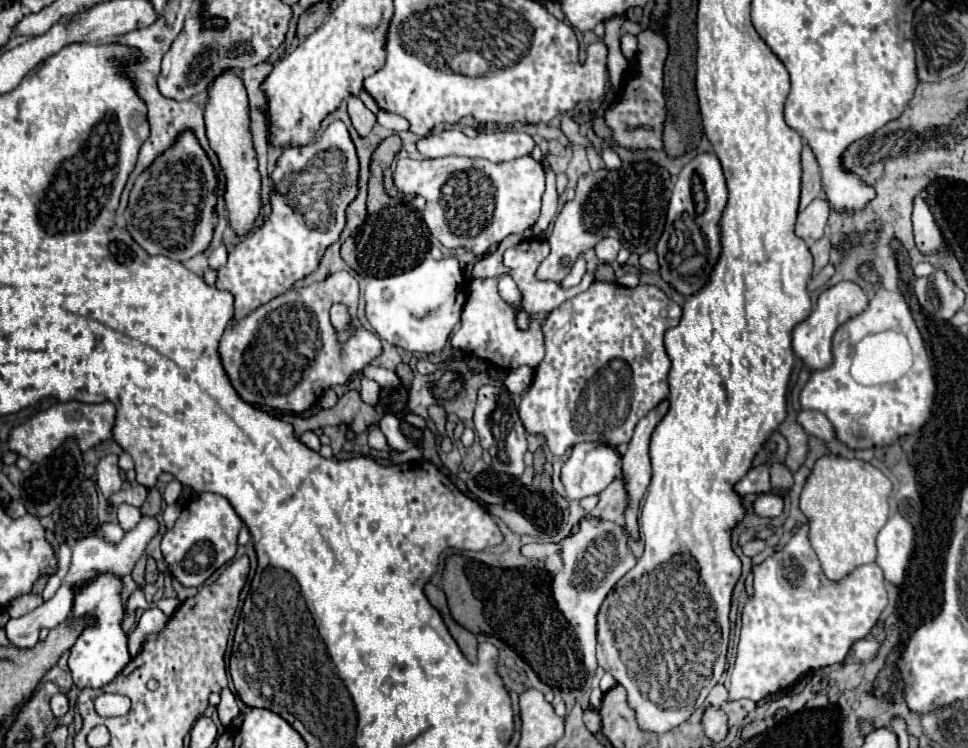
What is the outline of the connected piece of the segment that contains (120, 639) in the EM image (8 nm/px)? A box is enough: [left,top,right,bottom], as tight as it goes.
[69,575,131,689]

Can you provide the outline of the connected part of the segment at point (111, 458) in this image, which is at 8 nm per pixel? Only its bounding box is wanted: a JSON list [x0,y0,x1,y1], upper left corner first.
[97,455,123,511]

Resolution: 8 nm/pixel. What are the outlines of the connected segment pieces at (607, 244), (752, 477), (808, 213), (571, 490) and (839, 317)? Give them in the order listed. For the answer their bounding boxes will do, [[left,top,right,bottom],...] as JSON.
[[595,239,621,263],[733,465,771,495],[795,197,829,241],[561,443,621,499],[791,281,867,371]]

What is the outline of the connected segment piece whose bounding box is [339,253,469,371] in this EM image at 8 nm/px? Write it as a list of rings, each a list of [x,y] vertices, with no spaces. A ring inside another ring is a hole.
[[[425,253],[423,261],[413,267],[413,271],[403,271],[397,275],[389,273],[389,277],[371,277],[363,272],[357,273],[348,266],[347,269],[339,270],[349,271],[359,283],[357,315],[362,326],[370,331],[373,331],[373,327],[377,335],[385,339],[382,354],[371,362],[374,366],[395,371],[397,365],[402,362],[397,347],[425,355],[439,353],[445,347],[449,333],[452,333],[460,322],[461,309],[467,301],[469,287],[455,257],[435,261],[430,254]]]

